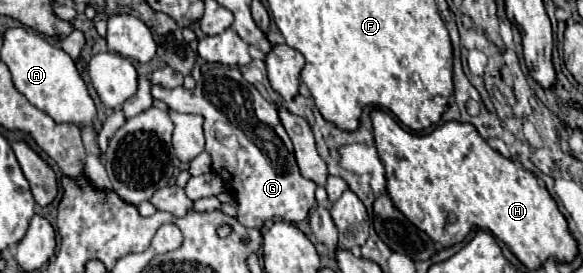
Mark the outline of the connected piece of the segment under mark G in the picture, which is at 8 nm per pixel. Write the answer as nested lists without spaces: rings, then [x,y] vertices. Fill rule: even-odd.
[[[213,66],[209,70],[199,74],[195,90],[185,90],[183,86],[173,90],[153,88],[153,98],[183,114],[205,114],[211,102],[211,124],[203,124],[205,148],[213,158],[213,170],[225,178],[233,190],[229,194],[239,202],[237,218],[243,226],[261,228],[263,222],[273,216],[287,222],[305,220],[315,206],[317,184],[299,174],[293,144],[279,122],[277,108],[241,76],[239,68]]]

